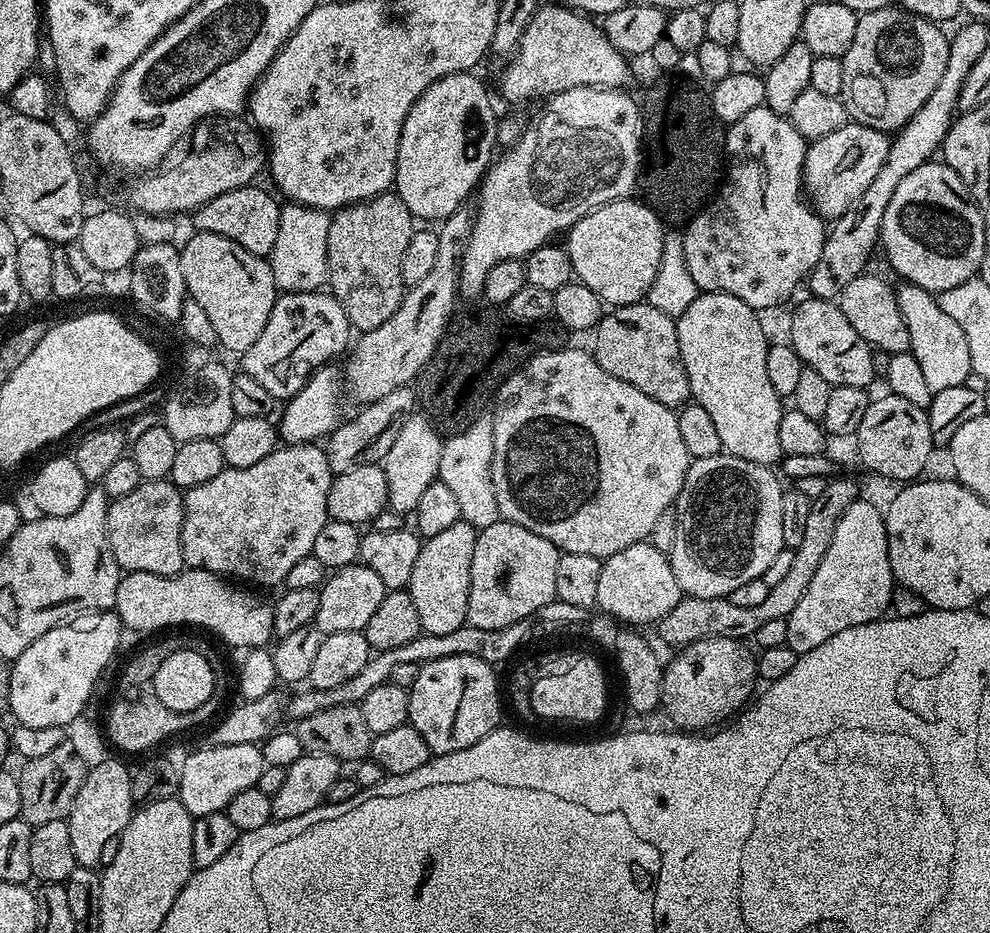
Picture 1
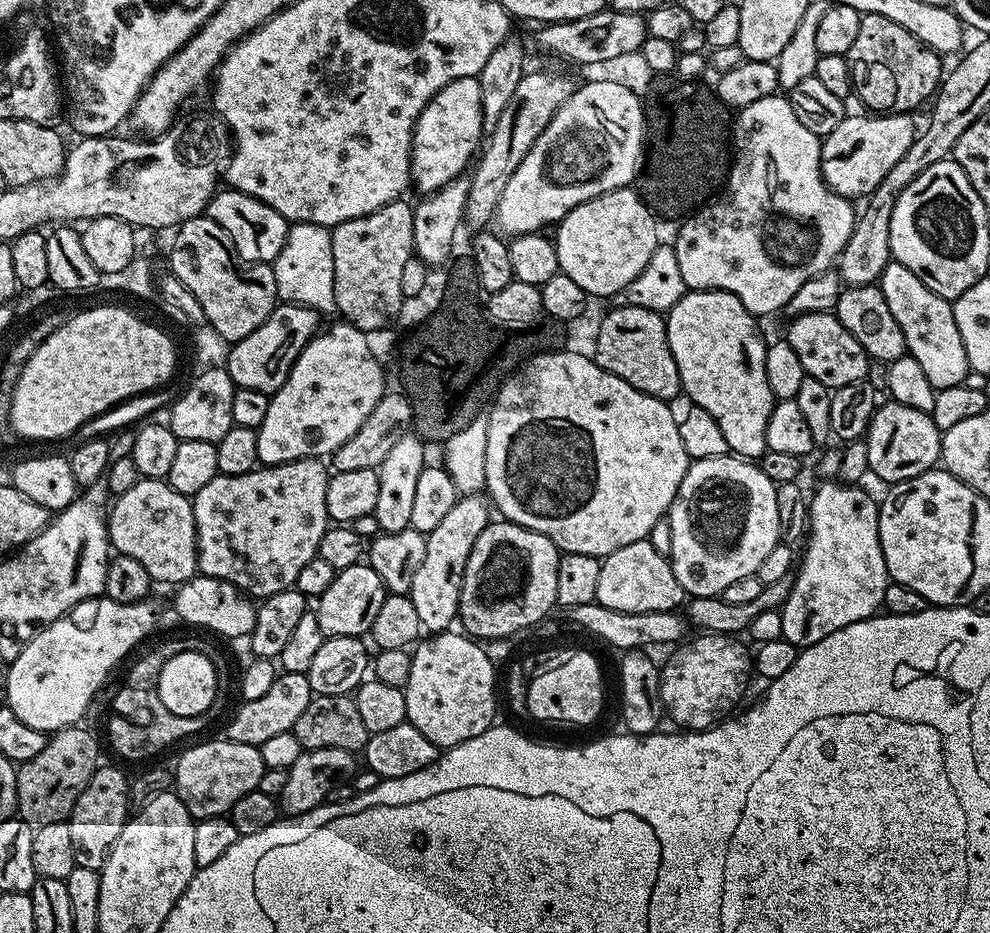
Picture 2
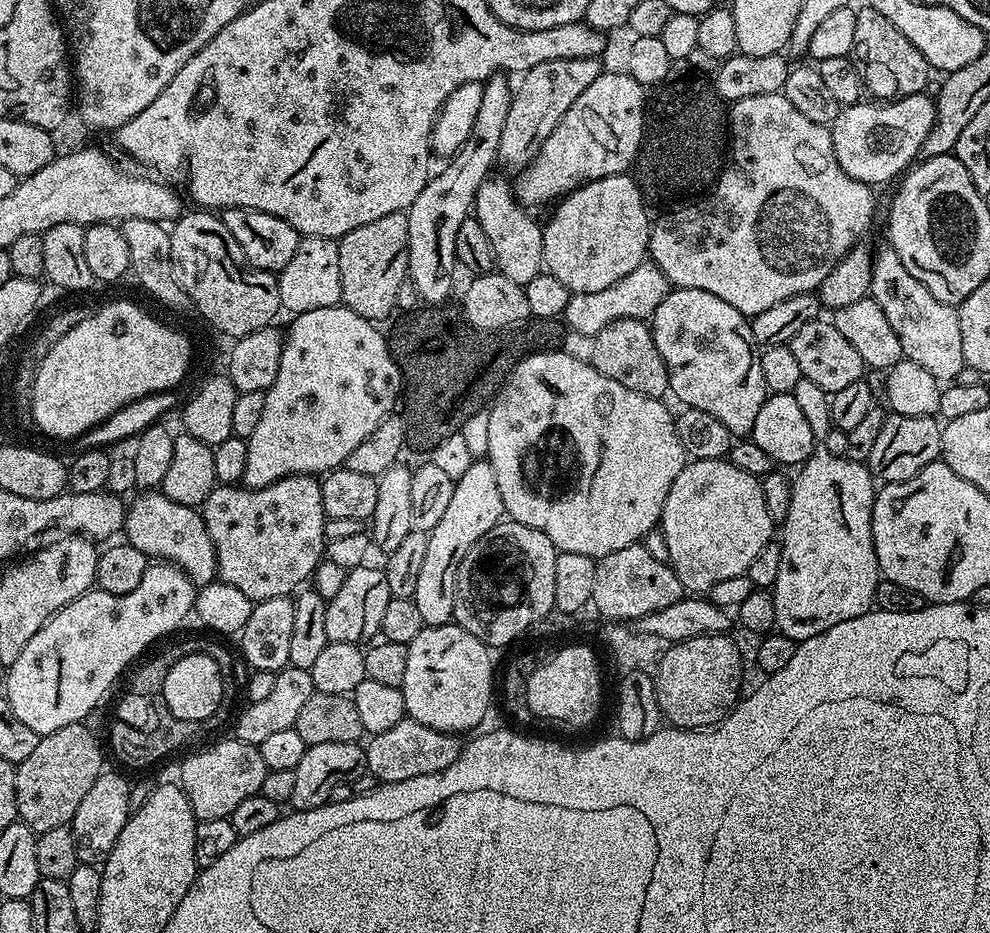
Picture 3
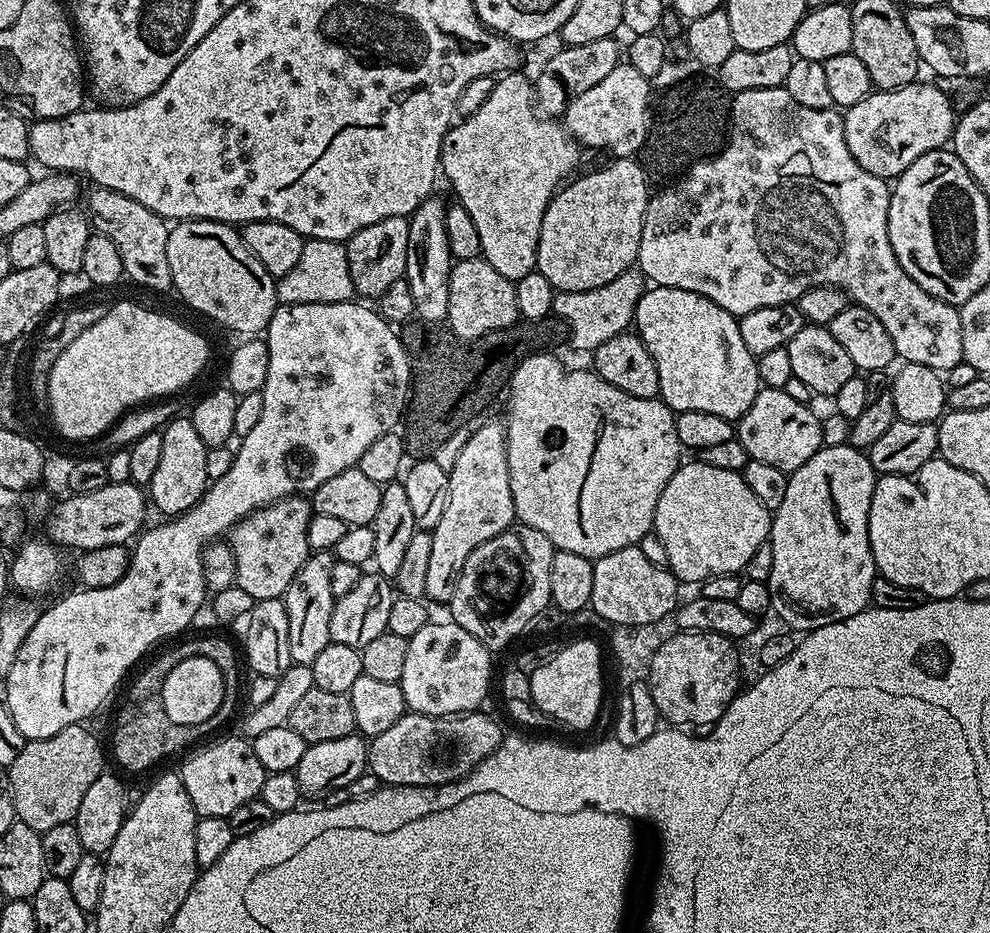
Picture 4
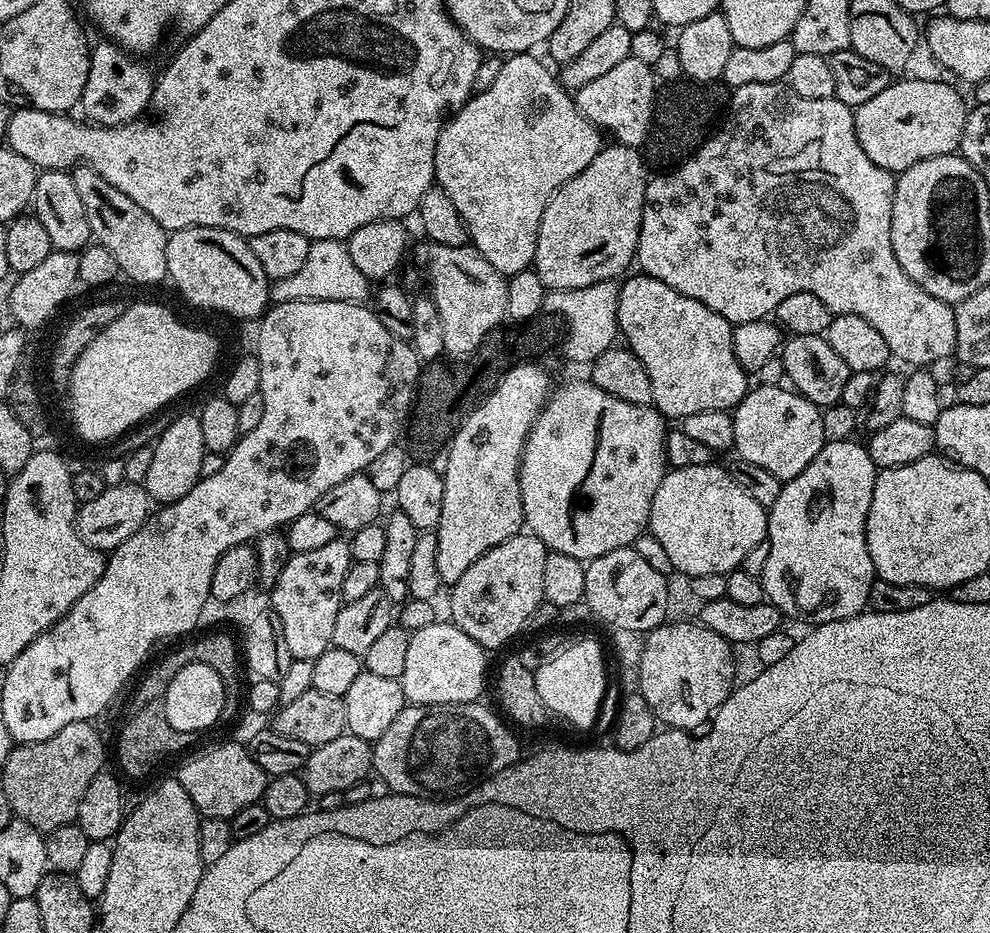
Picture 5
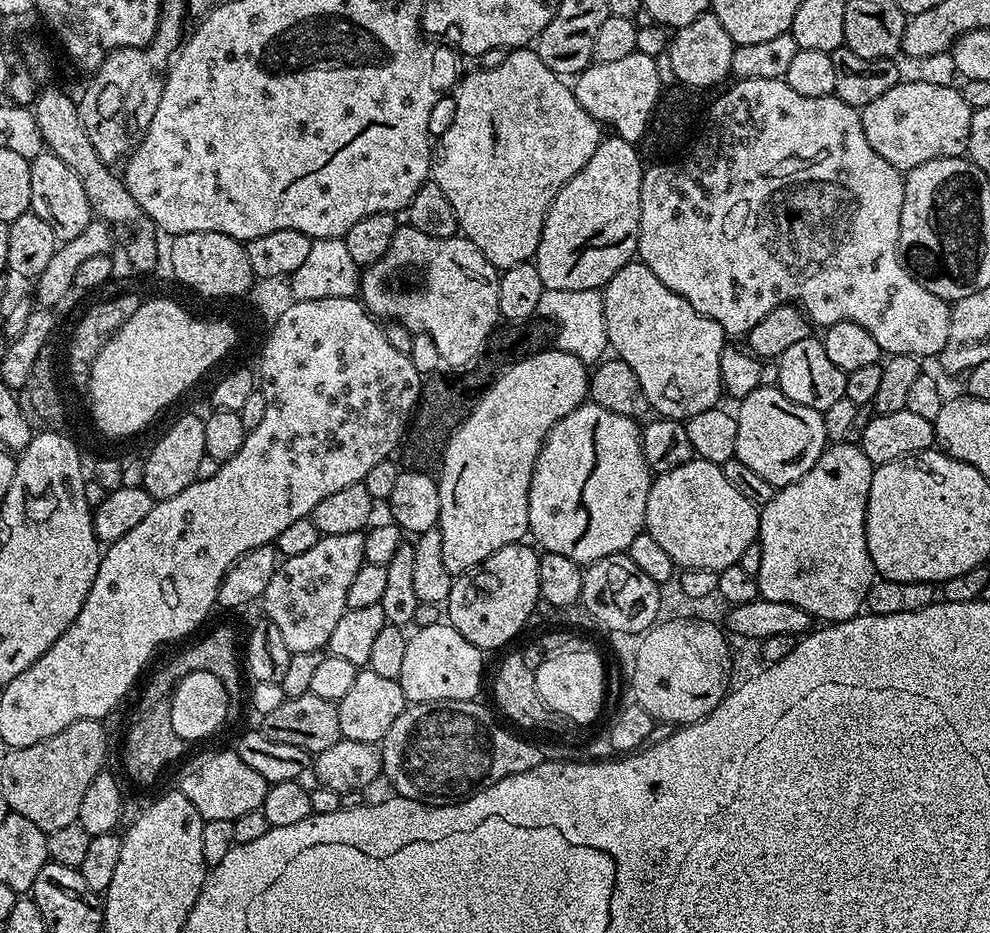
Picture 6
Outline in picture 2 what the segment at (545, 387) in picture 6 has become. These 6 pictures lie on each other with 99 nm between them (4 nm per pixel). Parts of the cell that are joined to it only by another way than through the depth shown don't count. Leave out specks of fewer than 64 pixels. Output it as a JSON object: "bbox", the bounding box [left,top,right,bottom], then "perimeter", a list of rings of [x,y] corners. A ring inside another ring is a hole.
{"bbox":[410,495,490,634],"perimeter":[[[461,495],[446,518],[442,518],[441,524],[427,533],[426,558],[422,558],[418,574],[414,574],[414,586],[410,593],[418,610],[421,629],[432,634],[447,632],[457,623],[466,562],[470,558],[470,550],[474,550],[474,542],[478,542],[478,534],[482,534],[490,523],[488,508],[490,512],[489,501],[483,495]]]}

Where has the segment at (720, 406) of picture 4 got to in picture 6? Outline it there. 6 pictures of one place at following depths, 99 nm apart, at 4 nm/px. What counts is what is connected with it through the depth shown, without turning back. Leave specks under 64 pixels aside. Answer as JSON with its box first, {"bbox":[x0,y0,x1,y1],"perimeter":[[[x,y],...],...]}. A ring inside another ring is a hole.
{"bbox":[604,262,726,422],"perimeter":[[[633,262],[622,266],[614,278],[604,285],[604,309],[606,310],[606,334],[608,348],[634,374],[638,374],[638,383],[642,386],[642,394],[648,400],[648,407],[653,413],[669,420],[686,422],[694,414],[702,414],[702,410],[710,410],[721,403],[724,383],[720,377],[720,359],[726,343],[726,334],[718,322],[698,314],[686,298],[674,294],[670,286],[662,286],[662,282],[654,270],[645,264]]]}

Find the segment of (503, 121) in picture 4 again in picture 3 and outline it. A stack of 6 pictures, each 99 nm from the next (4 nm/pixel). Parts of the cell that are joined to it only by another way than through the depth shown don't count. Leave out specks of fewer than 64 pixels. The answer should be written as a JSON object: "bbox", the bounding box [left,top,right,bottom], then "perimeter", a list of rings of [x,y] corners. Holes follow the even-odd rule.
{"bbox":[474,180,544,284],"perimeter":[[[484,180],[476,194],[474,219],[486,230],[490,246],[494,246],[495,271],[510,278],[510,282],[528,284],[544,268],[544,229],[532,221],[527,207],[516,198],[513,185],[504,180]]]}

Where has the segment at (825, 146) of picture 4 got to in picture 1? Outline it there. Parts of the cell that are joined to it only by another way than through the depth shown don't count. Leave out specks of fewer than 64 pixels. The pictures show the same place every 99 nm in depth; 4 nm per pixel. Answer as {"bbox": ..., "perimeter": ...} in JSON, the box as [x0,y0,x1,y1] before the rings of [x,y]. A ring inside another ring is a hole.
{"bbox":[682,106,972,393],"perimeter":[[[767,106],[750,110],[750,114],[738,118],[738,122],[727,125],[726,179],[718,192],[720,201],[716,208],[708,206],[697,212],[682,232],[686,270],[690,270],[690,278],[694,278],[700,292],[734,294],[734,298],[742,298],[746,306],[763,310],[778,307],[783,300],[791,298],[799,284],[801,287],[807,281],[812,267],[822,258],[826,235],[825,221],[802,191],[807,152],[804,136],[794,130],[787,115]],[[901,283],[896,288],[898,310],[902,310],[902,318],[906,328],[910,330],[910,353],[918,360],[919,369],[929,386],[929,393],[949,389],[950,386],[968,384],[972,375],[970,362],[970,342],[966,342],[966,333],[962,326],[942,310],[939,299],[925,288],[916,284]]]}

